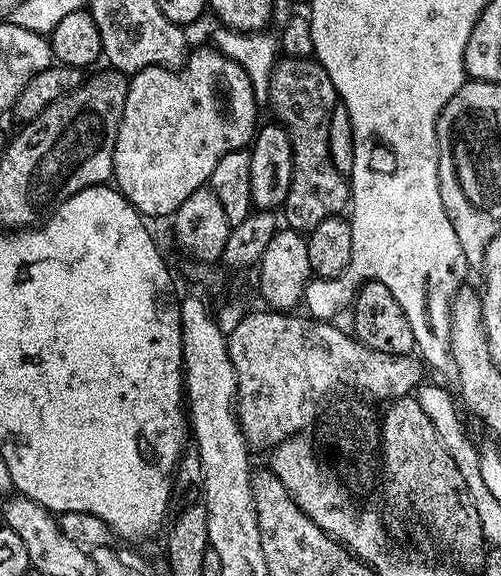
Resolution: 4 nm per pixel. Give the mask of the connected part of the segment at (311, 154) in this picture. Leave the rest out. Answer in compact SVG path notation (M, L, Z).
M282 57L274 66L269 81L268 109L273 109L272 117L291 136L291 152L293 153L293 171L291 172L291 188L287 192L287 200L283 207L283 222L290 230L308 232L314 230L320 222L328 218L336 218L346 213L351 202L351 187L346 175L335 168L335 160L331 160L329 147L329 129L331 128L331 112L339 105L337 89L331 84L331 76L313 58Z

